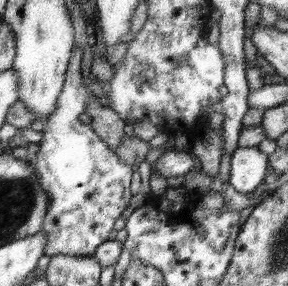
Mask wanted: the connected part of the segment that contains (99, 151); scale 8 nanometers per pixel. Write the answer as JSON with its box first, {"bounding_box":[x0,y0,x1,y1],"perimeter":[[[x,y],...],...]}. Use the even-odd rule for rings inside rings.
{"bounding_box":[27,47,134,257],"perimeter":[[[82,47],[74,48],[72,58],[66,71],[66,81],[56,101],[56,109],[50,115],[50,119],[44,121],[44,129],[41,131],[40,150],[36,153],[33,163],[27,161],[32,167],[32,173],[36,177],[38,185],[46,190],[50,198],[46,217],[43,219],[42,227],[47,233],[47,244],[45,255],[50,257],[56,254],[70,254],[71,256],[92,256],[99,245],[108,241],[110,231],[114,229],[116,219],[122,215],[122,211],[129,206],[130,186],[134,169],[116,155],[106,142],[90,127],[78,119],[86,112],[88,106],[88,93],[90,91],[83,85],[81,75],[82,58],[84,51]]]}

